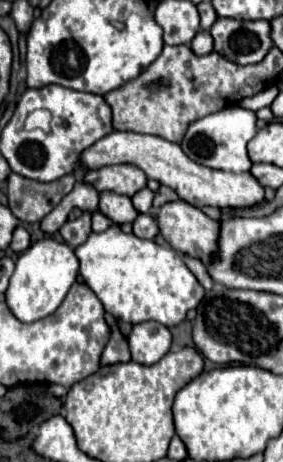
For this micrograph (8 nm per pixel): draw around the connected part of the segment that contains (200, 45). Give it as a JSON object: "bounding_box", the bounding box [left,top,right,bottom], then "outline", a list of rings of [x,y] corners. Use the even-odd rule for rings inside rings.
{"bounding_box":[191,30,213,54],"outline":[[[201,30],[201,32],[193,38],[193,42],[191,42],[191,50],[193,50],[195,54],[209,54],[209,52],[213,52],[213,38],[211,38],[211,34]]]}

